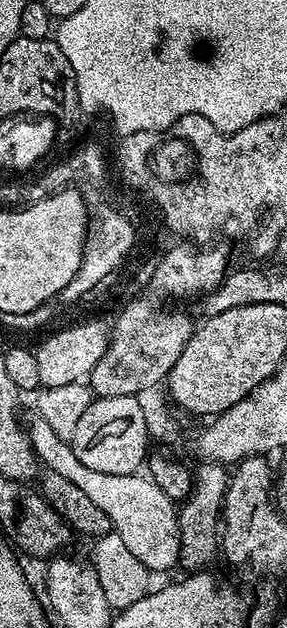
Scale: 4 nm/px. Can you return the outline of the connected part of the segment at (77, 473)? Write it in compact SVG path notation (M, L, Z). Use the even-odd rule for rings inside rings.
M32 412L30 416L31 418L28 421L26 418L25 421L27 438L31 440L31 446L36 458L41 462L42 468L57 471L57 475L62 475L64 479L69 479L69 483L74 483L80 491L85 491L85 495L89 495L89 499L93 499L93 503L97 503L97 507L101 507L101 511L105 511L105 515L109 515L112 530L117 535L121 535L125 547L129 547L129 551L133 551L133 555L137 555L137 559L141 559L141 563L145 563L147 569L159 574L165 572L166 569L173 568L174 565L178 566L180 564L179 515L176 502L171 501L169 495L165 495L165 491L161 491L161 487L157 487L157 483L152 481L150 476L134 473L105 475L105 471L93 471L93 467L85 467L85 463L81 463L81 459L77 459L70 441L60 439L51 430L49 423L45 423L45 419L41 419L39 413Z

